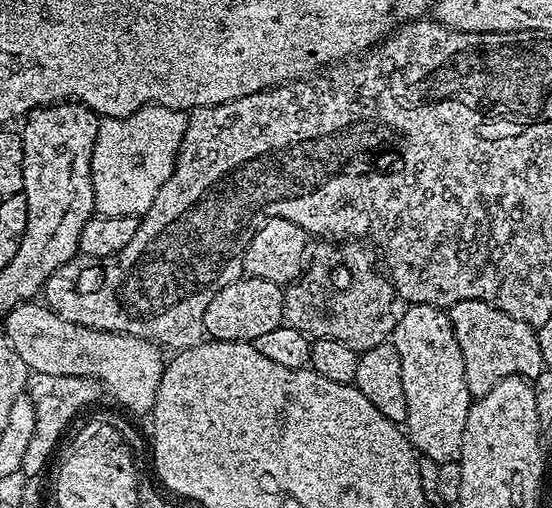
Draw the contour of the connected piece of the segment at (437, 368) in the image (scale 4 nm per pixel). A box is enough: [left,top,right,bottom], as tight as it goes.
[391,305,474,461]

